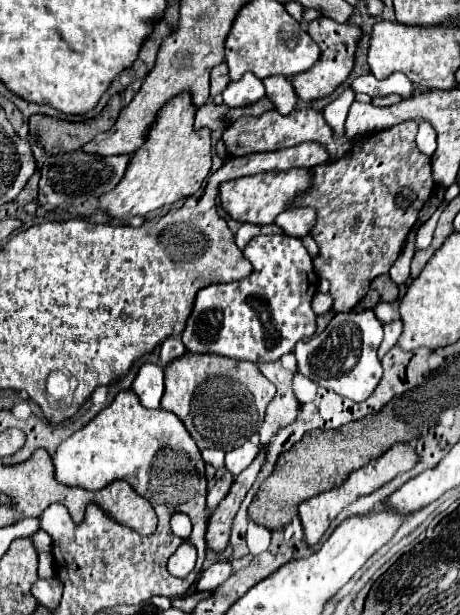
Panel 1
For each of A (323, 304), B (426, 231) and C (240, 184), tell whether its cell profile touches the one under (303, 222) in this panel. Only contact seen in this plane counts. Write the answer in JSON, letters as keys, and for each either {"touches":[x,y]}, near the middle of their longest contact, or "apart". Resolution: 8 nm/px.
{"A":"apart","B":"apart","C":{"touches":[279,213]}}

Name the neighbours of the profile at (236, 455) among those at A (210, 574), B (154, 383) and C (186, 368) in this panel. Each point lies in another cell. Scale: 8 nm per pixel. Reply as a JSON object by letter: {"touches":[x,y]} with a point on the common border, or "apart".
{"A":"apart","B":"apart","C":{"touches":[237,446]}}

